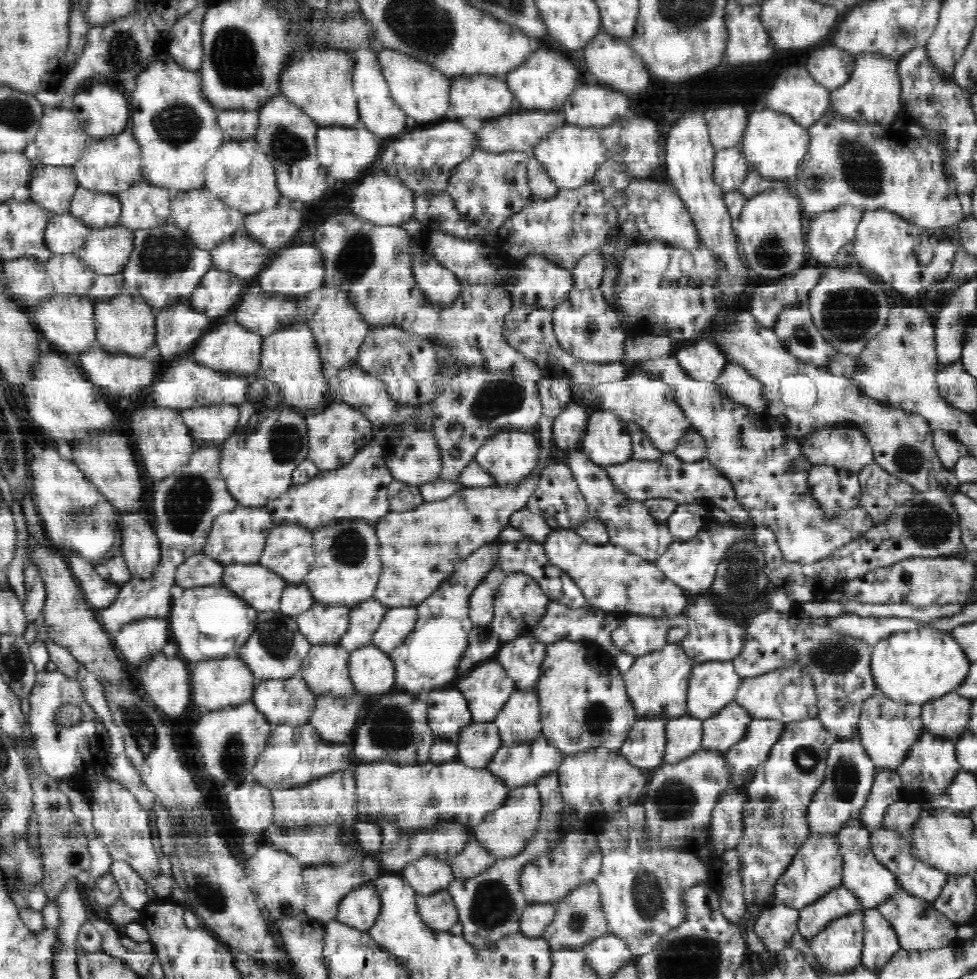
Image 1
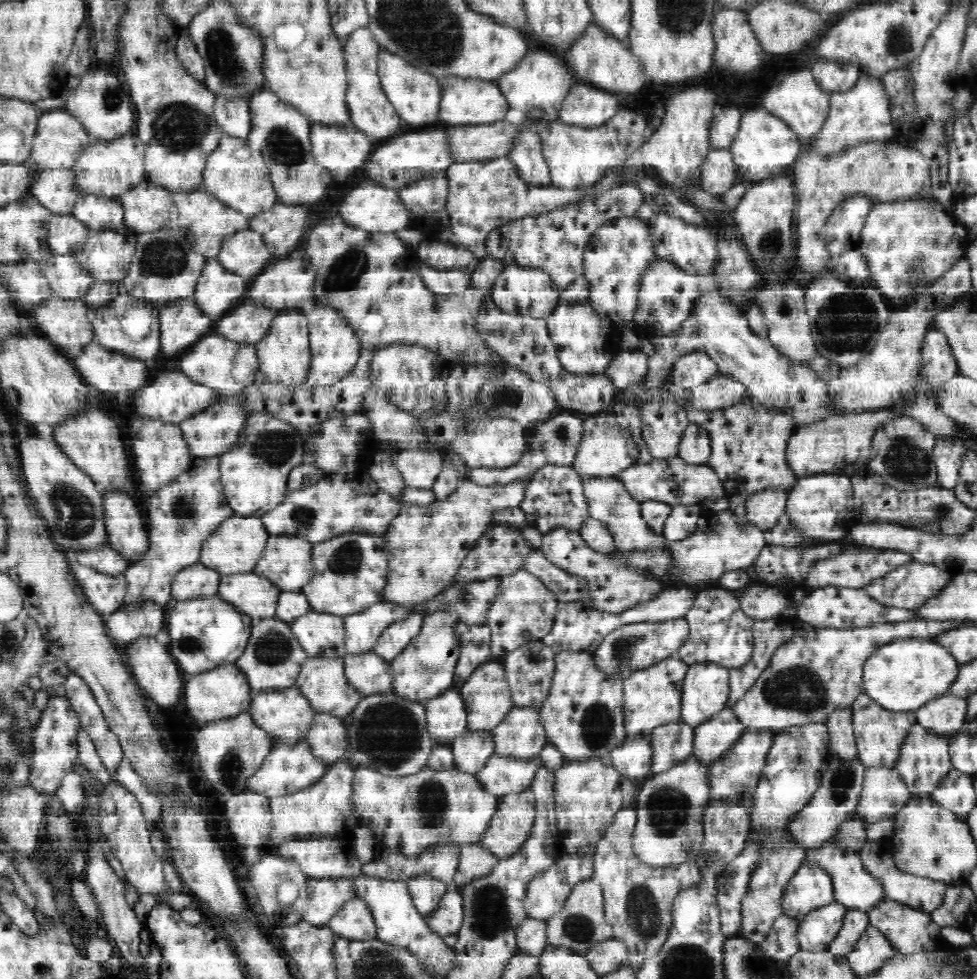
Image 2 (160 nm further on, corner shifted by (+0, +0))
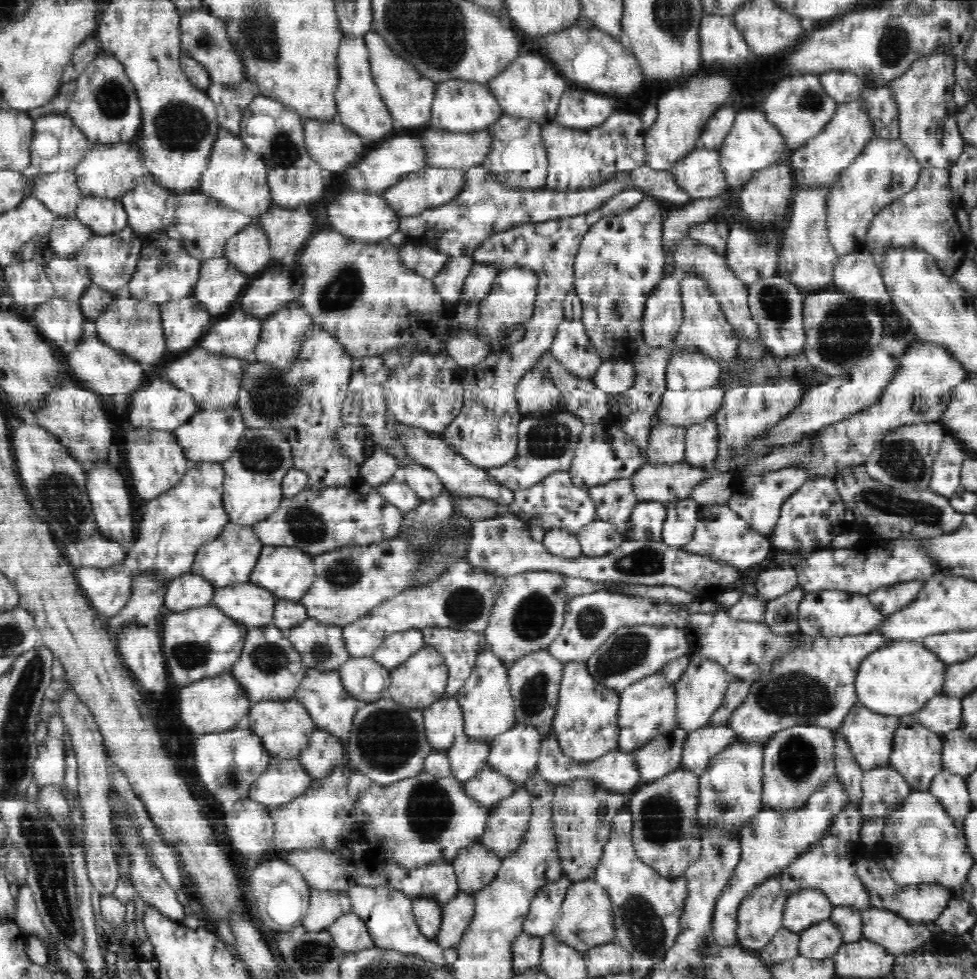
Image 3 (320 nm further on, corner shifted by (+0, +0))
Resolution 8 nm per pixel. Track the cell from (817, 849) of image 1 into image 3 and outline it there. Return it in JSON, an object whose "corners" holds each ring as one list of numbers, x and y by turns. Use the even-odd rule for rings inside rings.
{"corners":[[802,887,788,895,782,927,800,934,820,919,830,918,834,907,824,891,818,890,817,887]]}

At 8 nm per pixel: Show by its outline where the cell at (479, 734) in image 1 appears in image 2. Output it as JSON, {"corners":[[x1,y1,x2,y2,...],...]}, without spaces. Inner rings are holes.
{"corners":[[467,731,450,744,454,756,454,766,458,770,477,775,495,754,492,731]]}

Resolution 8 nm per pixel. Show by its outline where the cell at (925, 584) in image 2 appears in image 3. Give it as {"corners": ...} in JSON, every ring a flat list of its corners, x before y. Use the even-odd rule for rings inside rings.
{"corners":[[924,578,911,579,906,582,896,582,890,584,890,586,879,587,878,590,872,590,872,592,867,594,867,597,878,610,891,615,900,609,904,609,906,605,912,604,928,580,929,578]]}

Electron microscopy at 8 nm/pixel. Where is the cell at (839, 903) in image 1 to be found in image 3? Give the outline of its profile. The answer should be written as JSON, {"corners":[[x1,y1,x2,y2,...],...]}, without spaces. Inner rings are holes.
{"corners":[[830,918,820,919,799,934,799,954,810,959,831,958,843,944,842,933]]}

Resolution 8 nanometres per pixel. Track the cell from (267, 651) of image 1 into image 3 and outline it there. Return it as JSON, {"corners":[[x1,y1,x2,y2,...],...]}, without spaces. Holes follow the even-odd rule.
{"corners":[[273,623,249,628,239,659,230,672,245,690,245,696,257,703,263,699,292,699,307,668,300,653,293,647,286,633]]}

